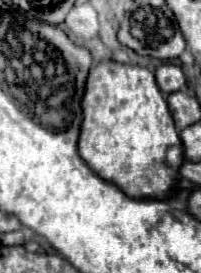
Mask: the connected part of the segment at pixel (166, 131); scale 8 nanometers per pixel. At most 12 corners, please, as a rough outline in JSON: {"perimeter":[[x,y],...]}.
{"perimeter":[[153,72],[87,74],[79,154],[131,198],[167,198],[183,144]]}

